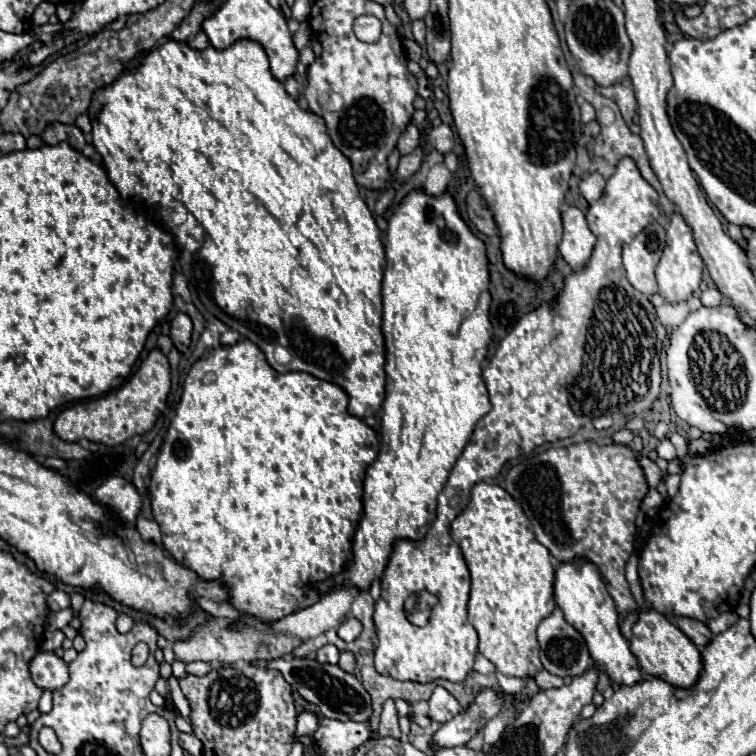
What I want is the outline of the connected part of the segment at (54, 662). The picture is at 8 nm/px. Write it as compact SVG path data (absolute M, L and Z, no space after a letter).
M39 652L29 664L29 672L33 682L43 690L53 692L67 684L67 664L53 652Z

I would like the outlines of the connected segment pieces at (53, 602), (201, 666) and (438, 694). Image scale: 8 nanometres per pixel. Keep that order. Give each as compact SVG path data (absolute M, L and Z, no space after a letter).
M57 590L57 592L53 592L53 594L47 598L47 602L49 602L49 608L51 608L51 610L69 608L69 594L63 592L63 590Z
M205 662L187 663L185 669L187 673L197 676L204 676L205 674L207 674L207 672L210 672L211 670L216 670L216 668L213 668L211 665Z
M437 686L429 698L429 718L435 722L447 722L451 720L455 714L459 714L463 708L459 706L459 702L443 688Z

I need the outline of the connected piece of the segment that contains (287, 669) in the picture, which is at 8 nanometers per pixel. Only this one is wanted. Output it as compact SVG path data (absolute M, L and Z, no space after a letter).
M279 658L279 660L259 660L253 664L277 668L283 678L291 684L291 688L307 700L311 706L315 706L317 712L325 718L333 720L355 720L355 722L367 722L371 718L371 696L367 696L367 690L363 688L361 680L355 674L343 672L339 666L333 664L321 664L317 660L305 660L305 658Z

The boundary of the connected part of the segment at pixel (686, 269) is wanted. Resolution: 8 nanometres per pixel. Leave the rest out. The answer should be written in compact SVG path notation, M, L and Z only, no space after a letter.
M675 212L671 216L669 230L667 230L667 246L663 250L663 256L661 256L659 264L657 264L657 268L655 268L659 294L665 298L667 304L685 302L695 290L699 290L701 274L703 274L703 260L701 260L701 256L697 252L691 228L683 220L683 216L679 216L679 212Z

